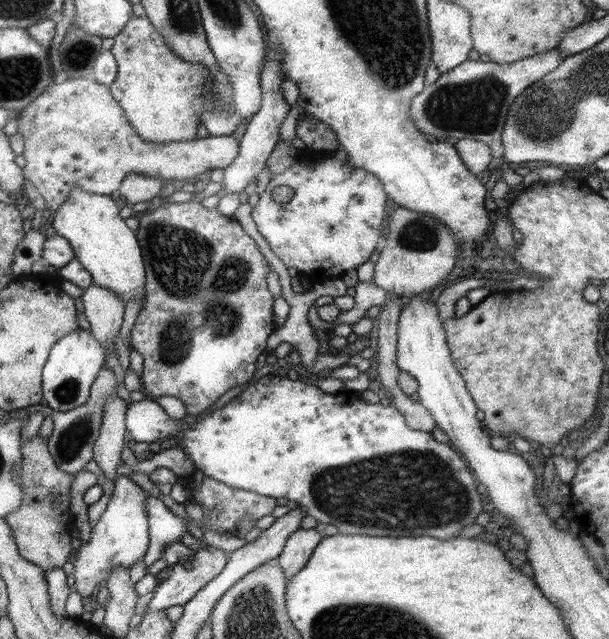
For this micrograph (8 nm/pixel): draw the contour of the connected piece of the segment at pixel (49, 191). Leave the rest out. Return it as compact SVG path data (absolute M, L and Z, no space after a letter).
M60 78L47 87L41 98L34 100L19 110L18 132L24 138L23 156L26 165L24 178L29 180L39 191L46 203L46 208L55 212L69 196L73 187L81 187L98 195L111 195L119 190L123 179L131 173L144 174L167 180L193 181L206 170L227 168L237 158L240 142L232 134L229 136L211 136L206 138L155 144L143 140L130 125L126 112L113 98L110 88L94 80L69 80Z

